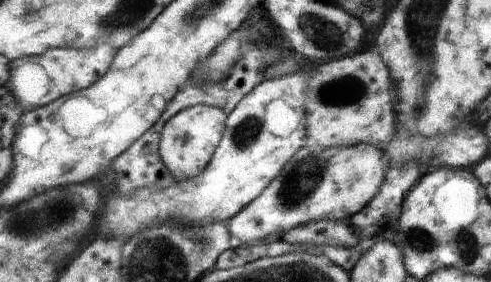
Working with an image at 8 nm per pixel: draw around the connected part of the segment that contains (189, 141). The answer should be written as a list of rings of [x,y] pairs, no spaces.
[[[197,104],[176,113],[161,130],[160,156],[175,181],[187,181],[208,168],[213,153],[224,137],[228,114],[212,105]]]

